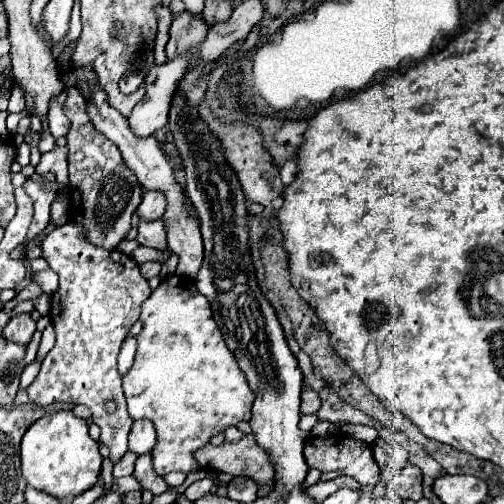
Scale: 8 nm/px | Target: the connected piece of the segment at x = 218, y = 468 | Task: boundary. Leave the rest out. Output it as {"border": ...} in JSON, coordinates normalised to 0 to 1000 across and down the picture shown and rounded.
{"border":[[[486,861],[470,877],[446,873],[438,885],[407,881],[387,897],[387,913],[403,933],[490,944],[510,960],[534,960],[546,940],[534,909],[534,897],[510,881],[506,861]]]}

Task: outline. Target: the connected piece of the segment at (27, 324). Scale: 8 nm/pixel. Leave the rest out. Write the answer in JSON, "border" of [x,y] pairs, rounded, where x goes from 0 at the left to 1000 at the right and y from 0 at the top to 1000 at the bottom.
{"border":[[[34,623],[6,651],[6,667],[38,683],[58,683],[65,659],[69,659],[69,635],[62,631],[62,623]]]}

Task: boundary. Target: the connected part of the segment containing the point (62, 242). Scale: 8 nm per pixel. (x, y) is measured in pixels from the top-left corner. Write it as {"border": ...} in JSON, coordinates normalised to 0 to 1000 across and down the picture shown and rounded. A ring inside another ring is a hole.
{"border":[[[145,440],[109,452],[81,492],[85,512],[117,544],[117,571],[101,587],[97,619],[113,679],[89,706],[73,750],[54,770],[58,794],[81,806],[105,798],[169,802],[185,817],[185,837],[200,849],[200,873],[220,893],[216,913],[232,921],[252,897],[252,865],[264,841],[232,738],[232,698],[272,639],[280,603],[300,583],[296,560],[276,544],[276,528],[260,508],[177,484],[165,472],[165,452]],[[216,794],[232,802],[228,817],[208,810]]]}

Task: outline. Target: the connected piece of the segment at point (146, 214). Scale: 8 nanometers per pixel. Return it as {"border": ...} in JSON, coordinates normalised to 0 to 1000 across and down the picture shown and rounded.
{"border":[[[296,377],[284,385],[284,397],[272,413],[272,425],[288,437],[304,437],[304,433],[319,433],[327,425],[327,385],[312,381],[312,377]]]}

